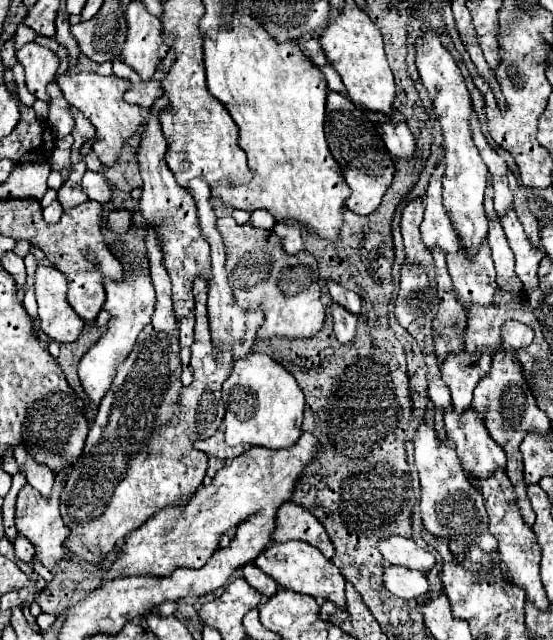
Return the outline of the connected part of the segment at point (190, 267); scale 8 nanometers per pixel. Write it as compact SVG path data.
M161 105L153 107L151 117L145 121L145 129L141 131L141 145L137 151L139 157L139 169L143 177L143 193L139 201L141 215L147 225L153 225L161 245L163 245L163 255L165 255L165 265L173 281L173 307L175 307L175 317L179 321L179 343L181 343L181 361L183 365L189 365L191 359L191 343L193 343L193 325L195 325L195 299L193 299L193 279L195 277L205 277L207 281L211 279L211 259L209 259L209 243L199 231L199 219L197 219L197 209L195 201L189 195L187 189L183 189L173 173L169 171L165 163L165 137L161 133Z

